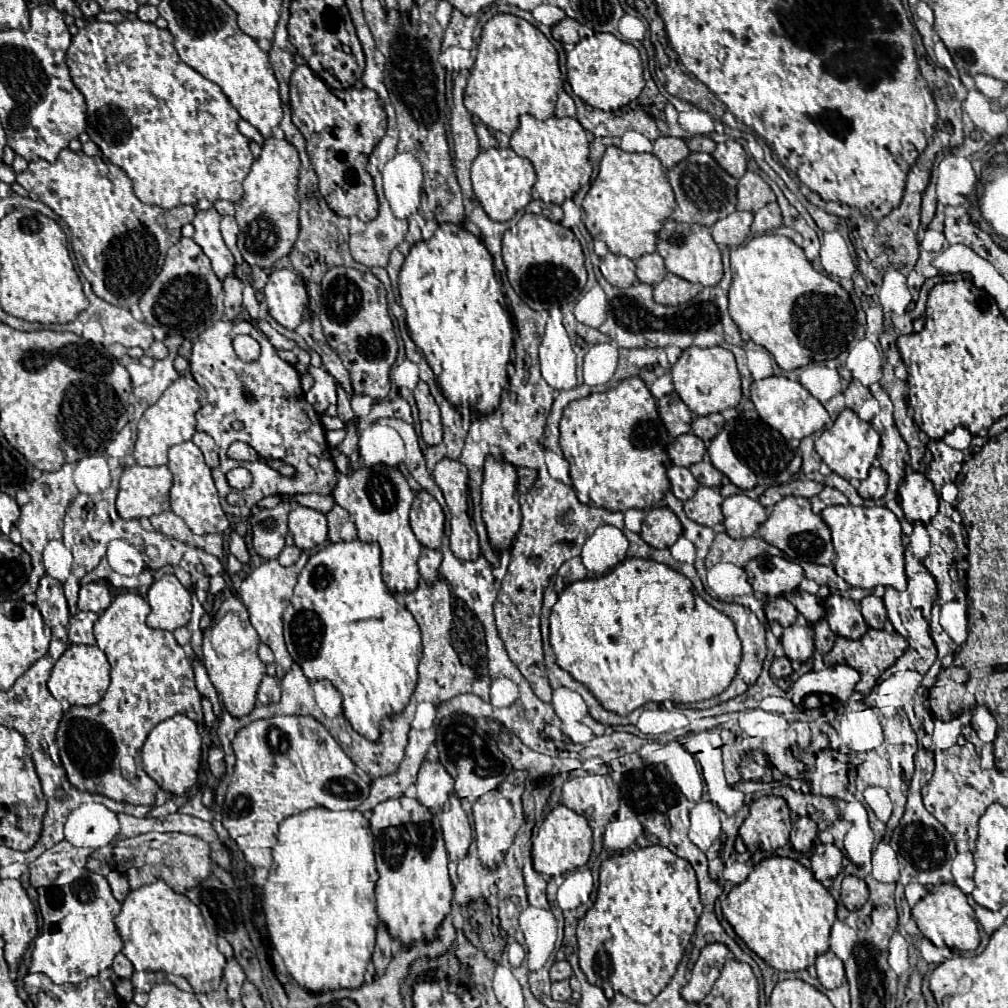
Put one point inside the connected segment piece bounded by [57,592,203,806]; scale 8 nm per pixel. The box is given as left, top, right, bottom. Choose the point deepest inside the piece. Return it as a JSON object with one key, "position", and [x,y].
{"position":[152,679]}

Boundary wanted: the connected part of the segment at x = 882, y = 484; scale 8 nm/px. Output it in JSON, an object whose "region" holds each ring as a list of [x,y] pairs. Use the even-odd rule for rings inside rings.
{"region":[[[871,468],[867,480],[859,486],[859,496],[865,500],[879,500],[887,492],[887,474],[881,468]]]}

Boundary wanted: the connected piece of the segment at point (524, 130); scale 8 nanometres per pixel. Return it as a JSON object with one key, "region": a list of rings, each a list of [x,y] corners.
{"region":[[[529,114],[519,118],[519,128],[511,136],[511,148],[519,154],[531,160],[537,182],[535,182],[535,194],[545,204],[563,204],[567,198],[573,198],[573,194],[585,186],[591,178],[591,164],[589,164],[589,142],[585,138],[585,130],[575,118],[549,118],[549,120],[537,120]]]}

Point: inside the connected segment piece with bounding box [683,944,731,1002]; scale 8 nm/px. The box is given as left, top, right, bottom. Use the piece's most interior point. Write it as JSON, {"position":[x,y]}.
{"position":[713,957]}

